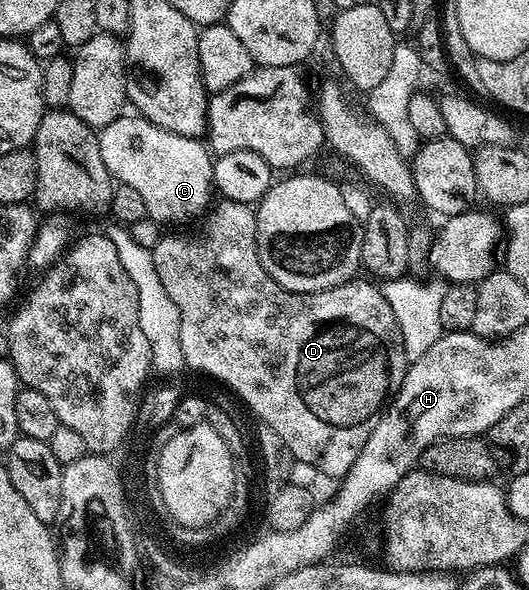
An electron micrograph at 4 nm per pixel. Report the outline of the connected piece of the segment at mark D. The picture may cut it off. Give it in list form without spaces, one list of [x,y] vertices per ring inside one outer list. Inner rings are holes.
[[[226,199],[218,203],[219,206],[215,205],[210,211],[203,213],[190,227],[184,228],[182,230],[184,233],[171,233],[168,237],[167,234],[160,236],[155,248],[151,250],[153,267],[157,267],[157,279],[161,279],[161,284],[167,287],[167,291],[175,298],[179,309],[183,310],[183,349],[187,359],[200,369],[208,369],[211,373],[219,374],[224,381],[234,385],[235,389],[238,389],[239,393],[243,394],[243,397],[247,398],[247,401],[250,401],[251,405],[254,405],[255,409],[258,409],[259,413],[262,413],[263,417],[277,428],[278,433],[283,434],[287,444],[291,445],[299,457],[318,461],[320,474],[324,473],[327,477],[341,479],[353,467],[357,455],[361,455],[361,447],[365,447],[369,435],[373,435],[373,427],[377,427],[383,410],[394,398],[395,392],[399,390],[407,374],[409,358],[403,346],[399,320],[393,315],[393,307],[389,307],[382,288],[371,279],[366,279],[367,281],[352,279],[343,285],[316,293],[294,293],[281,287],[272,279],[269,271],[265,271],[259,258],[255,238],[255,209],[245,203]]]

